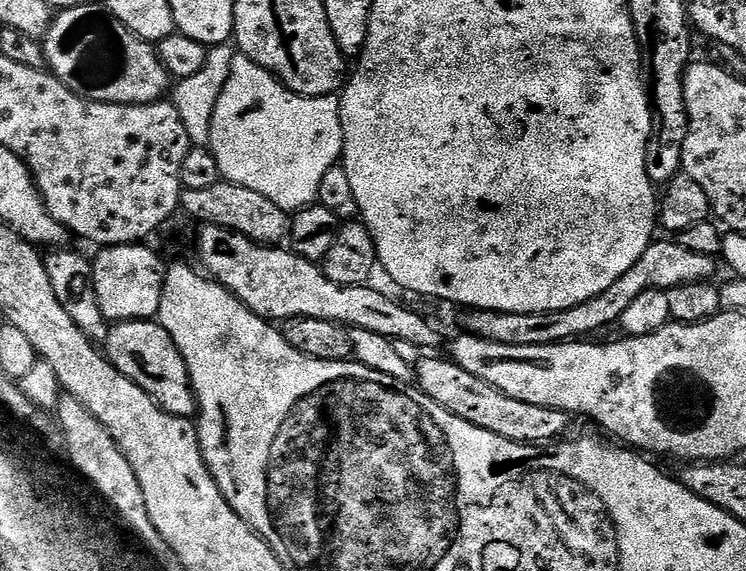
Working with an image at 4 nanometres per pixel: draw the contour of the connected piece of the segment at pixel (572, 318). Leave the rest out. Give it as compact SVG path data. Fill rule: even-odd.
M664 238L668 240L657 239L642 254L642 258L638 258L638 262L634 266L630 266L630 270L626 270L626 274L622 274L622 278L618 278L618 282L614 282L614 286L609 286L605 292L598 294L594 298L590 298L590 302L582 302L578 306L570 306L570 310L554 310L553 312L531 312L530 314L518 314L517 312L485 312L483 310L468 310L463 314L460 324L465 333L469 336L477 336L486 342L494 342L502 346L546 346L547 344L566 344L569 342L579 341L581 338L590 338L594 332L600 332L603 328L619 325L622 313L627 310L634 302L634 298L638 298L638 294L642 294L646 290L658 290L659 292L668 292L674 288L680 288L683 284L698 284L708 282L713 279L712 275L716 272L717 261L713 257L706 254L694 254L690 250L686 250L675 239Z

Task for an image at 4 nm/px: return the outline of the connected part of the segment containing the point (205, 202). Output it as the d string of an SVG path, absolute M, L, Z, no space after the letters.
M221 182L206 190L185 188L180 193L180 208L200 224L229 228L232 232L242 234L259 244L280 246L289 239L289 213L274 206L274 202L270 202L268 198L262 198L262 194L254 194L254 190L246 190L246 186Z

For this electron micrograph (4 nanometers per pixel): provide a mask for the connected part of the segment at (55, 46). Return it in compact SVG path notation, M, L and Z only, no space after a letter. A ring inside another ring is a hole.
M92 2L65 8L55 13L42 43L44 59L52 75L57 76L74 94L103 104L159 104L169 95L170 77L149 41L138 38L122 22L113 20L103 7Z

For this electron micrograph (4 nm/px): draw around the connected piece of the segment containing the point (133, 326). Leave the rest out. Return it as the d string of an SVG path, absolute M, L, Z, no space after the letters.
M155 319L121 320L113 323L108 330L108 337L102 341L102 351L108 361L130 382L134 382L158 407L172 416L192 418L197 415L196 394L192 391L192 379L188 376L188 367L174 346L174 338Z

